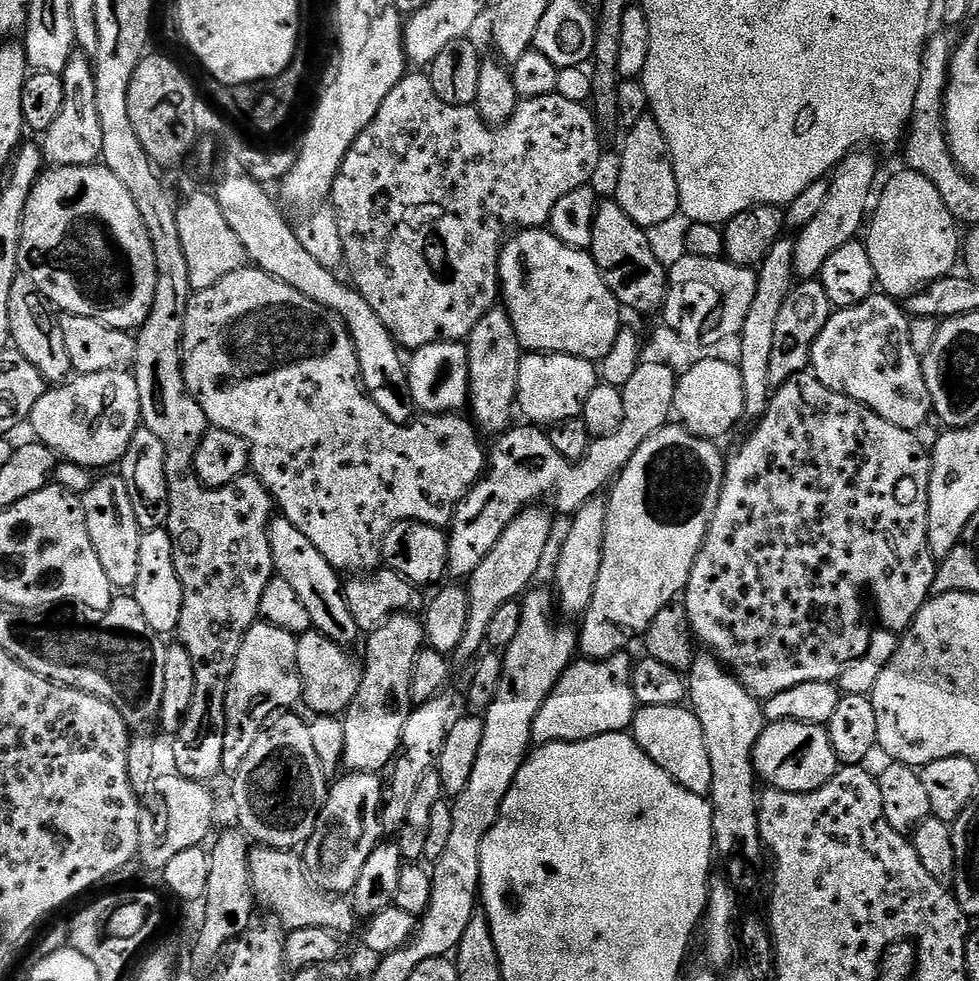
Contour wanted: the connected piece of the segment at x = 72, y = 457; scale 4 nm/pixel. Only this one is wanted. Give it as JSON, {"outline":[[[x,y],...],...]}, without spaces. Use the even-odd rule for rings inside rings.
{"outline":[[[117,370],[115,372],[103,372],[102,374],[86,374],[85,376],[76,376],[69,379],[67,382],[59,385],[49,387],[42,394],[42,398],[38,398],[38,402],[34,402],[34,410],[30,417],[30,425],[32,424],[32,432],[39,443],[46,445],[56,453],[57,457],[63,458],[69,464],[77,464],[89,470],[97,470],[96,468],[104,468],[100,470],[108,470],[111,466],[119,465],[120,461],[124,459],[126,454],[126,446],[130,446],[130,438],[134,438],[134,434],[142,426],[140,418],[140,399],[138,398],[138,382],[135,375],[128,370]]]}

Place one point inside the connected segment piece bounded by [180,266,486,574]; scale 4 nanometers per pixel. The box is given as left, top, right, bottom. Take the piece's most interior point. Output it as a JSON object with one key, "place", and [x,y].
{"place":[264,362]}

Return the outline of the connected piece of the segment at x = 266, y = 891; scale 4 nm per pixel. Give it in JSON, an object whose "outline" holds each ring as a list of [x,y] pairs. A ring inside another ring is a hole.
{"outline":[[[256,846],[249,851],[248,857],[252,897],[261,909],[269,908],[285,929],[318,926],[337,934],[345,934],[358,923],[358,917],[347,899],[321,892],[312,883],[312,877],[302,867],[301,857],[295,851]]]}

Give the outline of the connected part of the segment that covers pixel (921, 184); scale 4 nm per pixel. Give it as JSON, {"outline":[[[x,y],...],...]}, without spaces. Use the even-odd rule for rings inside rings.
{"outline":[[[902,170],[884,189],[882,188],[879,189],[878,199],[875,201],[874,211],[871,213],[870,223],[866,228],[866,236],[868,232],[866,245],[870,262],[873,263],[876,271],[877,285],[893,298],[907,298],[919,288],[949,275],[955,269],[952,267],[958,264],[958,257],[962,252],[962,232],[960,236],[961,229],[950,210],[947,209],[942,194],[938,192],[932,181],[922,174]]]}

